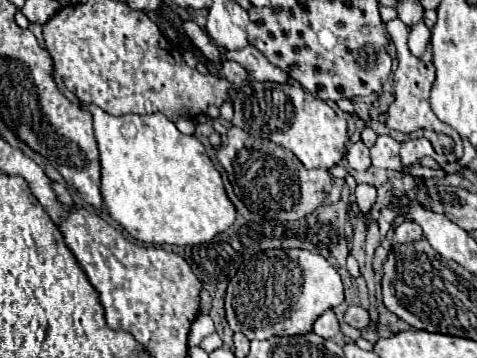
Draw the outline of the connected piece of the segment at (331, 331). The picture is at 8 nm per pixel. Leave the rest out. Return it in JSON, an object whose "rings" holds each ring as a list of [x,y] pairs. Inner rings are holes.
{"rings":[[[327,310],[325,314],[321,314],[313,324],[313,332],[325,340],[335,338],[339,334],[339,320],[337,320],[335,312]]]}

